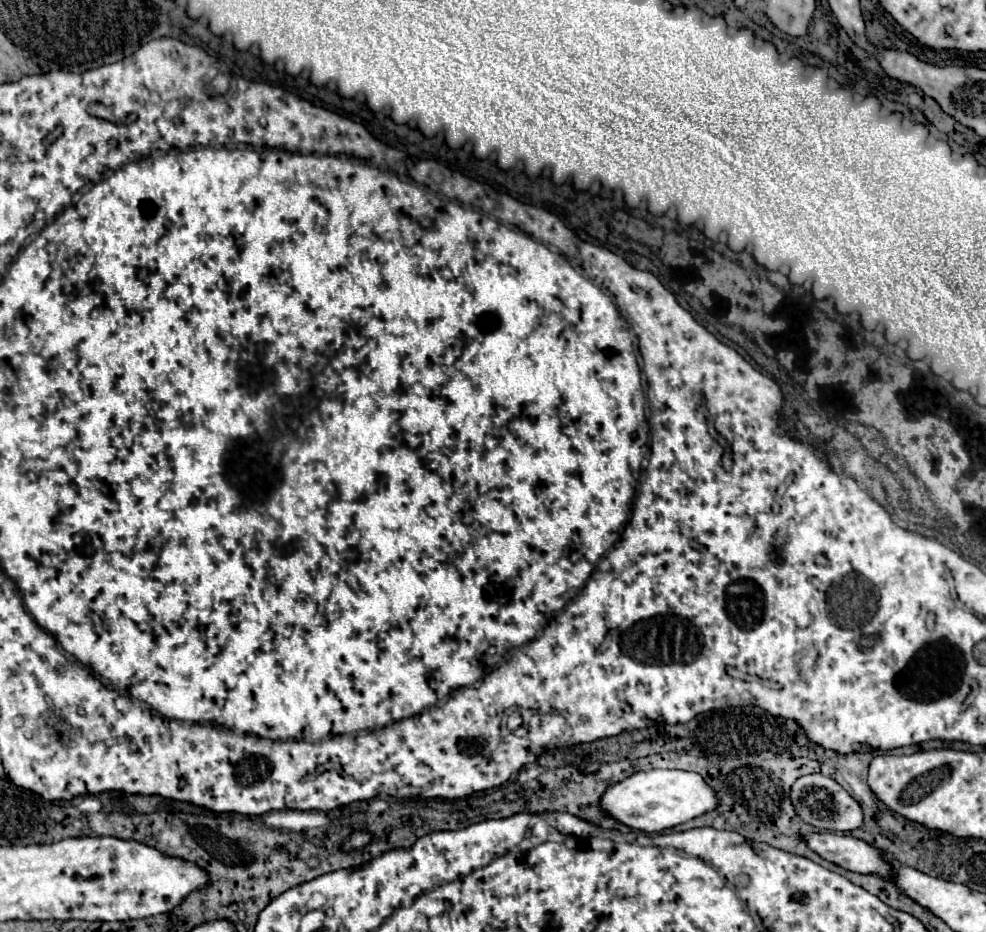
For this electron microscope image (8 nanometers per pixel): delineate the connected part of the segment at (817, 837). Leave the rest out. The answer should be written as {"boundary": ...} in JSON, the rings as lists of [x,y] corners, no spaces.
{"boundary":[[[812,832],[804,834],[804,842],[808,842],[808,848],[814,850],[820,858],[834,862],[846,870],[878,874],[882,878],[890,876],[890,860],[864,840],[834,832]]]}

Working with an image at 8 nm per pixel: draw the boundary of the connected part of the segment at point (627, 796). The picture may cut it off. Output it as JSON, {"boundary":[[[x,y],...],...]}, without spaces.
{"boundary":[[[648,770],[636,772],[612,786],[600,798],[600,810],[620,824],[642,832],[662,832],[700,814],[714,810],[718,798],[714,790],[696,772],[684,770]]]}

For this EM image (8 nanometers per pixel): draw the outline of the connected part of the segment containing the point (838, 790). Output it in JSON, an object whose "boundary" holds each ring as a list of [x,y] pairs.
{"boundary":[[[808,774],[808,776],[798,778],[792,784],[790,800],[792,800],[792,806],[794,806],[796,814],[806,824],[812,824],[818,830],[840,830],[840,832],[848,832],[848,830],[860,828],[860,824],[862,824],[860,804],[838,782],[834,782],[828,776]]]}

